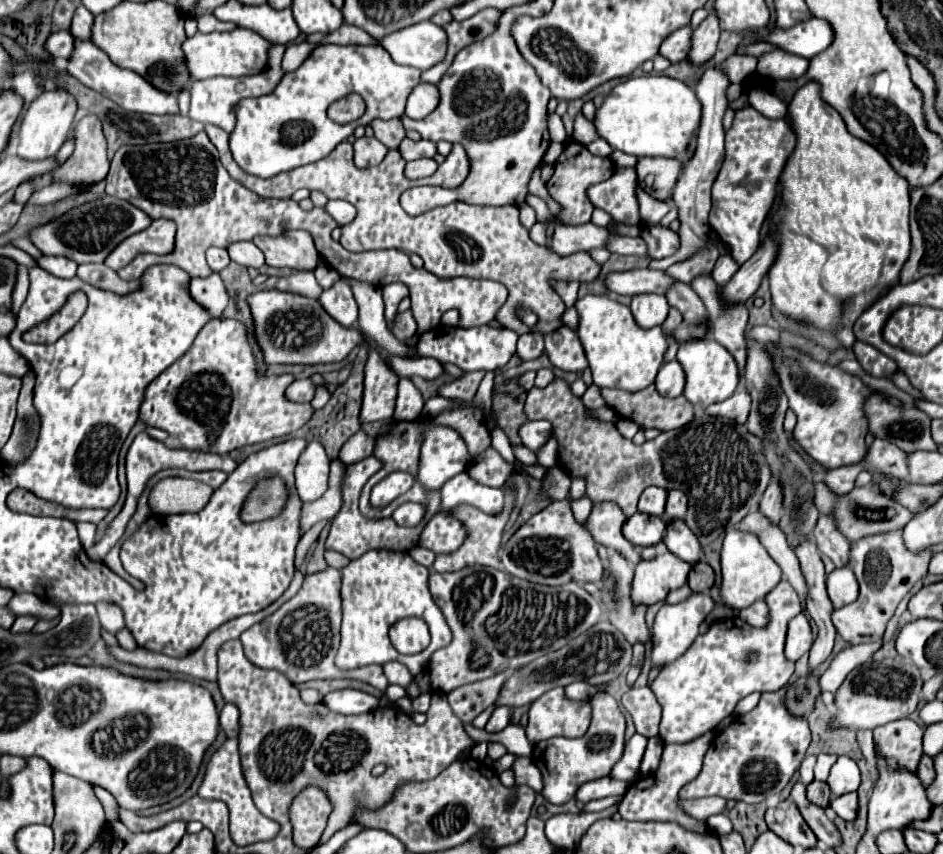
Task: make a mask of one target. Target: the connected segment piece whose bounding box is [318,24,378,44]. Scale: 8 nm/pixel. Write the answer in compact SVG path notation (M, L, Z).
M342 24L338 30L330 32L324 40L320 40L318 44L378 44L374 38L370 40L370 36L356 28L356 26L348 26L348 24Z

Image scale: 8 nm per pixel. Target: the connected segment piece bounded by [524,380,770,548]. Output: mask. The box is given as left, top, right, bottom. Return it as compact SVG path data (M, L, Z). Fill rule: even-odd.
M554 380L546 388L532 388L528 392L524 410L528 420L548 420L554 426L552 436L558 440L558 466L568 476L578 476L586 480L586 496L592 500L592 504L614 502L622 508L626 516L632 516L638 510L636 508L638 498L644 488L660 486L664 490L672 490L672 488L682 490L688 496L686 524L698 536L702 548L714 542L726 530L736 528L746 514L754 512L770 482L770 470L766 466L760 446L762 442L756 440L756 436L750 434L744 424L738 424L730 418L704 414L700 418L694 418L690 424L682 428L660 432L654 440L636 446L634 442L620 436L614 424L588 418L588 410L584 408L582 400L570 392L568 382L564 380Z

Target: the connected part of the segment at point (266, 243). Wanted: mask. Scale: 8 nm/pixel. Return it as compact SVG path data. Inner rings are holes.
M284 232L278 238L256 236L252 242L264 252L268 266L301 271L317 267L319 254L308 232Z

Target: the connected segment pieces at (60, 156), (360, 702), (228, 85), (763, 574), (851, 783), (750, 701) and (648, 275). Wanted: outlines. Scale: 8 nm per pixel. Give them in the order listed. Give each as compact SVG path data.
M73 134L68 138L68 140L62 145L60 150L56 155L58 162L58 167L60 167L73 153L74 150L74 137Z
M352 688L334 690L324 696L324 704L338 714L364 714L378 708L378 702L376 696Z
M273 44L268 52L268 70L264 70L258 76L240 76L240 78L228 78L228 76L218 76L218 78L208 78L208 80L198 80L190 88L190 118L198 120L202 124L214 124L220 126L226 132L234 130L236 124L236 106L244 98L258 98L274 92L278 82L282 80L284 72L281 68L281 60L286 46Z
M730 530L724 536L722 554L722 584L720 584L720 598L730 608L748 608L756 600L762 600L782 578L780 566L770 558L766 548L760 544L758 536L746 534L740 530Z
M840 756L830 770L830 776L828 776L826 784L830 786L832 798L842 796L846 792L856 792L858 786L860 786L860 770L854 764L854 760L850 760L846 756Z
M750 694L750 696L746 696L744 700L740 700L740 702L738 702L738 706L736 706L734 716L740 716L740 714L750 712L750 710L758 704L758 698L760 698L760 694Z
M626 270L626 272L610 272L606 274L604 286L612 294L622 296L638 296L638 294L662 294L674 280L660 270Z

